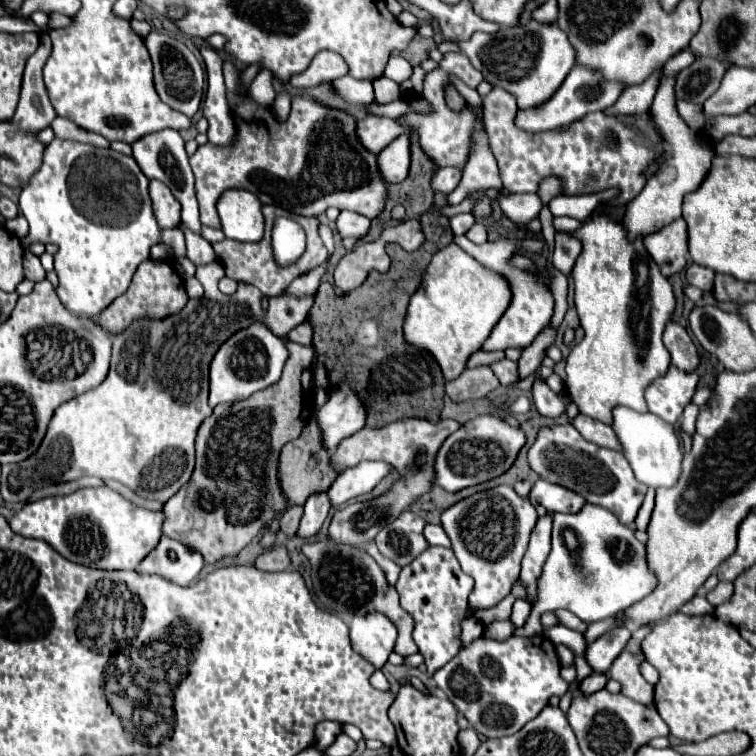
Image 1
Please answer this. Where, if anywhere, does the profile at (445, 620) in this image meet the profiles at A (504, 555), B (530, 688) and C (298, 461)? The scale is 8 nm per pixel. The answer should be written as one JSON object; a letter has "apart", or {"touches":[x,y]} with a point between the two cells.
{"A":{"touches":[464,572]},"B":{"touches":[447,662]},"C":"apart"}

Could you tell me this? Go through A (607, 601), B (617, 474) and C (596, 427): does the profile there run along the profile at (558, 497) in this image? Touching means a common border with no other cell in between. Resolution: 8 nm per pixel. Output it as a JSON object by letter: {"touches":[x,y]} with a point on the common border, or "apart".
{"A":{"touches":[569,512]},"B":{"touches":[564,486]},"C":"apart"}

